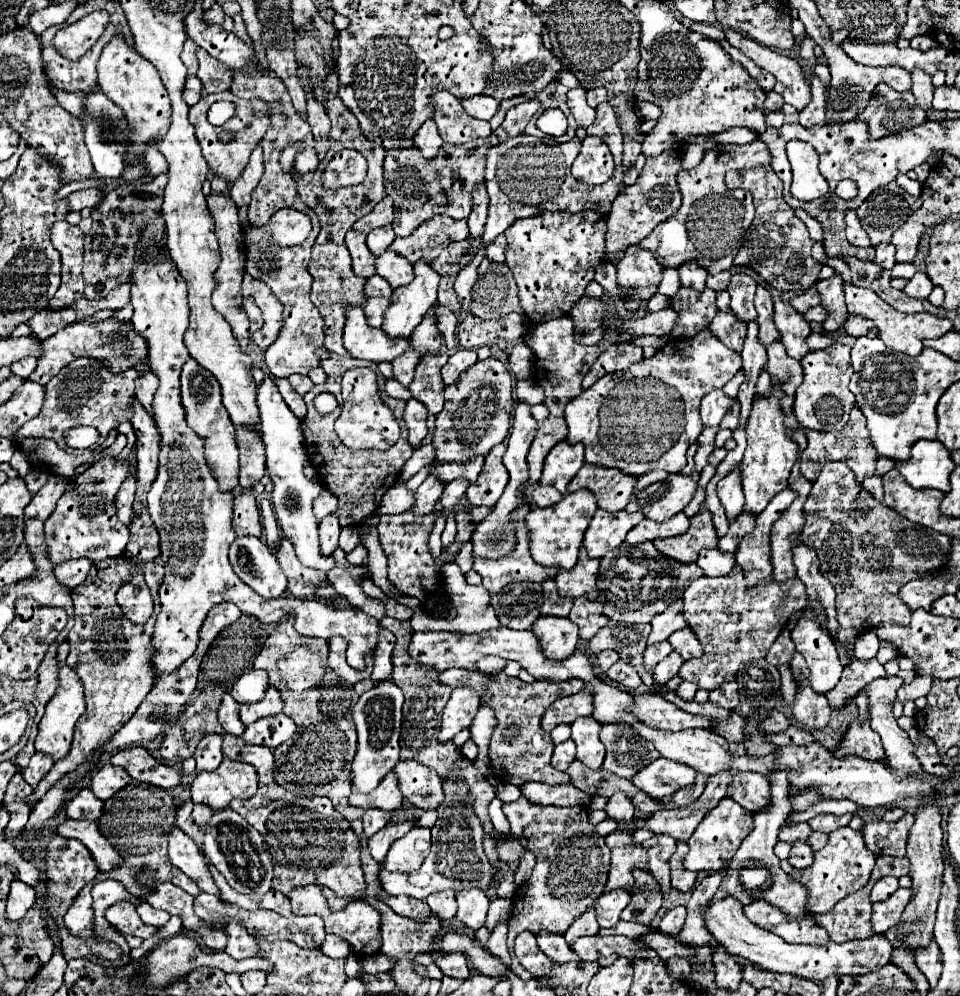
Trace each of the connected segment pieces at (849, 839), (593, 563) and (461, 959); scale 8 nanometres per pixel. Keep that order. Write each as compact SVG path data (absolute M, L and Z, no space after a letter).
M842 827L838 831L832 831L828 845L814 853L814 863L802 871L792 871L790 879L806 887L808 913L812 913L812 911L826 913L840 899L844 899L844 895L850 895L868 883L874 863L876 863L876 857L870 855L870 851L866 851L866 845L862 843L862 833L854 831L850 827Z
M580 549L580 557L574 569L562 571L558 569L558 575L554 577L558 595L560 597L586 597L586 599L596 599L598 589L596 589L596 577L598 577L598 559L590 559L586 549Z
M434 953L434 963L442 969L444 975L454 977L454 979L468 979L470 969L468 969L468 959L462 953Z

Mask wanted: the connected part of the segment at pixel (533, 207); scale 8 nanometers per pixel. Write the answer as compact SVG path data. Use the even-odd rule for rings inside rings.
M608 102L601 103L594 123L587 128L587 135L603 138L614 157L614 175L602 185L590 187L578 183L570 173L570 163L564 163L564 151L556 151L554 141L518 135L486 151L486 187L490 195L490 211L484 227L484 245L492 243L496 235L504 233L514 221L524 217L534 217L540 211L568 211L578 213L584 209L606 213L608 205L620 193L622 183L622 133L616 121L616 115ZM602 117L602 119L600 119Z

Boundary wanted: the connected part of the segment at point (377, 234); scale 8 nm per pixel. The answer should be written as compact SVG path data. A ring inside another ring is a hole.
M386 225L386 227L374 229L374 231L368 233L368 237L366 237L366 247L370 249L372 255L378 257L378 255L382 255L382 251L388 249L388 245L390 245L394 239L396 239L396 235L394 235L392 227Z

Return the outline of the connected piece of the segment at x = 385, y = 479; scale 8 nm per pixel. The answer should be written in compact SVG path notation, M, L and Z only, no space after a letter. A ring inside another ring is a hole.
M320 391L308 392L303 397L307 414L302 421L302 431L304 431L304 441L306 441L306 453L310 463L316 467L320 481L326 485L326 489L338 499L338 511L334 513L340 521L340 527L350 527L350 525L360 525L362 519L374 515L374 511L380 507L382 495L396 485L398 475L402 465L410 459L412 447L406 443L406 427L404 427L404 449L388 449L388 451L352 451L344 443L340 443L338 435L334 433L334 421L339 417L341 408L320 415L314 409L314 397Z

